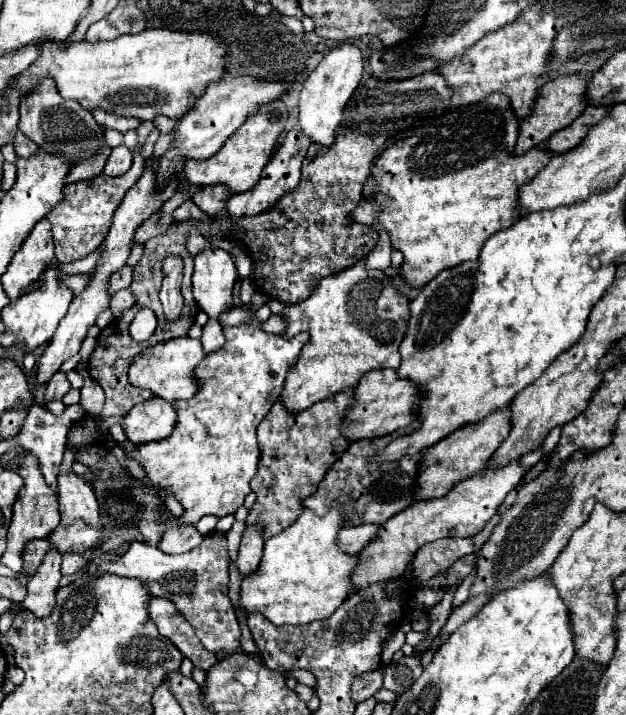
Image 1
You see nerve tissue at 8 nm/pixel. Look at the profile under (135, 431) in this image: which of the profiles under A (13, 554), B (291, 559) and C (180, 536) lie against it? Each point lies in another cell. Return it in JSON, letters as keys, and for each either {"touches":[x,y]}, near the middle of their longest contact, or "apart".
{"A":"apart","B":"apart","C":"apart"}

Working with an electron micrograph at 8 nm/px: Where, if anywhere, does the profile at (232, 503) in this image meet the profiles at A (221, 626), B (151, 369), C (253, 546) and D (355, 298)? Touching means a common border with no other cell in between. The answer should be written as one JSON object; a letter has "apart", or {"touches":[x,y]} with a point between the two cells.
{"A":{"touches":[147,543]},"B":{"touches":[198,384]},"C":"apart","D":{"touches":[297,357]}}

